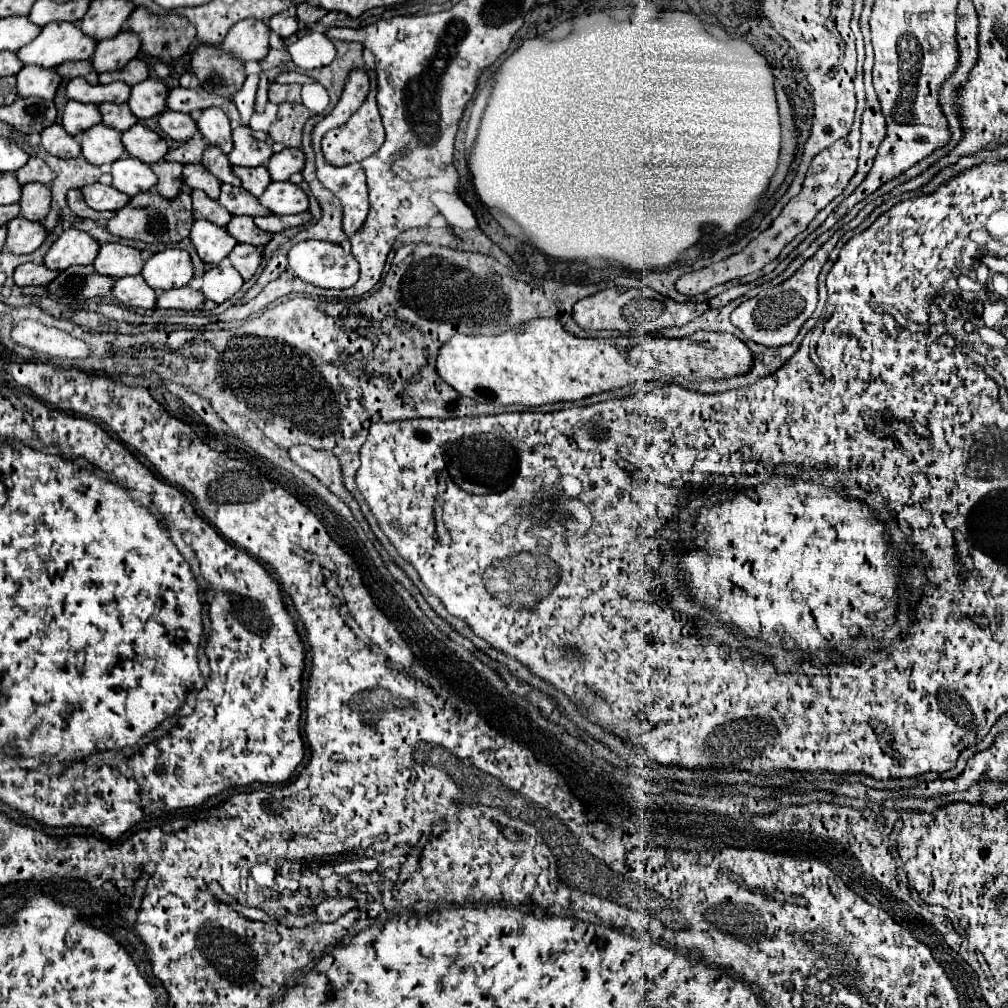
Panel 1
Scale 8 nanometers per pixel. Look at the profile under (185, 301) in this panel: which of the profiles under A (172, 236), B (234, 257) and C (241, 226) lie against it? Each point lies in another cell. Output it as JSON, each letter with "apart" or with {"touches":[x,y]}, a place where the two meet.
{"A":"apart","B":"apart","C":"apart"}

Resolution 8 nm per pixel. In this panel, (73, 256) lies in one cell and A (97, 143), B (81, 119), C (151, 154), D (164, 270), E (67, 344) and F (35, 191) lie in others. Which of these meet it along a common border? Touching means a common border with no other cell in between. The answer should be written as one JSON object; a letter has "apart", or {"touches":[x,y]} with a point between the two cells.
{"A":"apart","B":"apart","C":"apart","D":"apart","E":"apart","F":"apart"}

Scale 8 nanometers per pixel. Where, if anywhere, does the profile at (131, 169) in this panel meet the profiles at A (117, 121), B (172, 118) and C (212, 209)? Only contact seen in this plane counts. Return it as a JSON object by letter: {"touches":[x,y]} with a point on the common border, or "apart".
{"A":"apart","B":"apart","C":"apart"}

